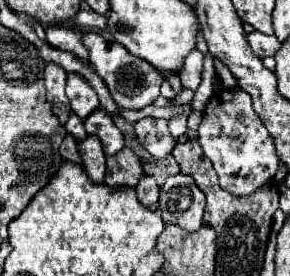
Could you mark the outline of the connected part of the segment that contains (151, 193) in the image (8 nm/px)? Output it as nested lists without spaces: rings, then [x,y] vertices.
[[[143,176],[141,182],[135,186],[135,192],[137,192],[137,198],[141,200],[141,204],[149,206],[149,208],[155,208],[157,200],[159,200],[159,186],[155,182],[153,176]]]

